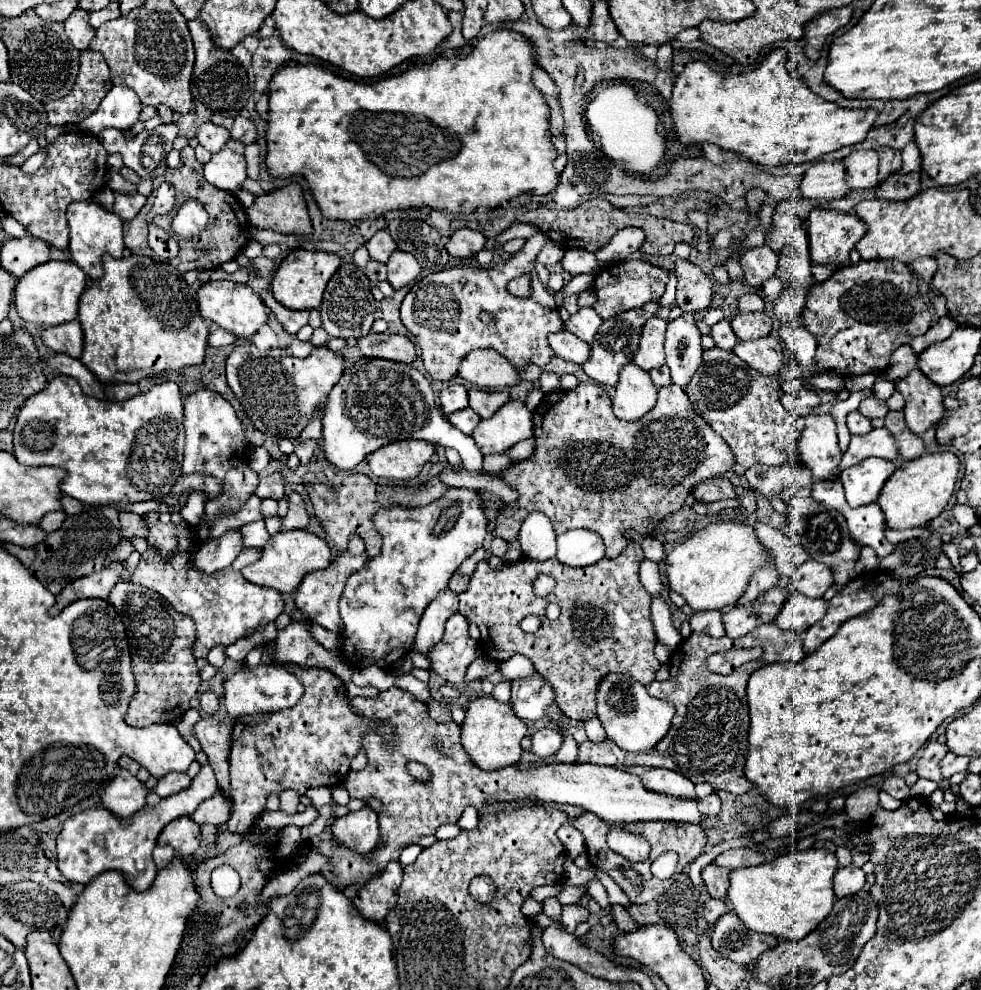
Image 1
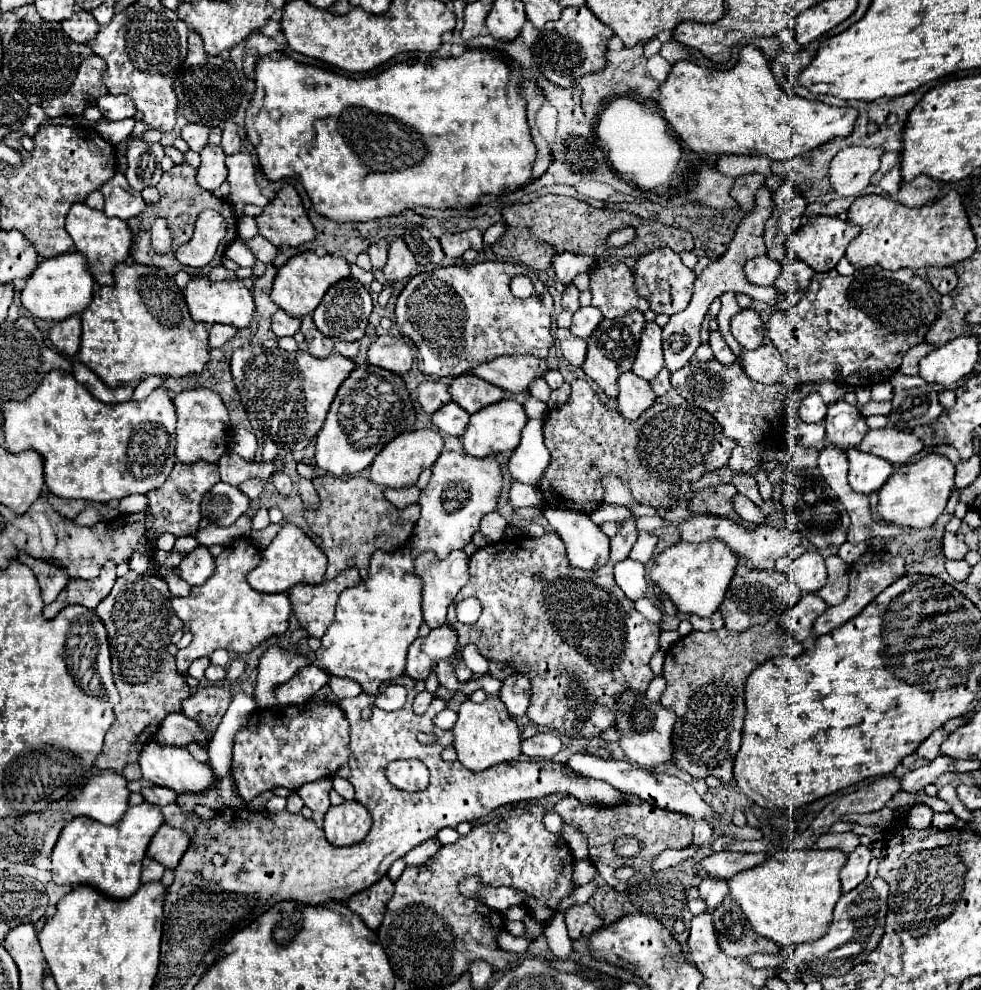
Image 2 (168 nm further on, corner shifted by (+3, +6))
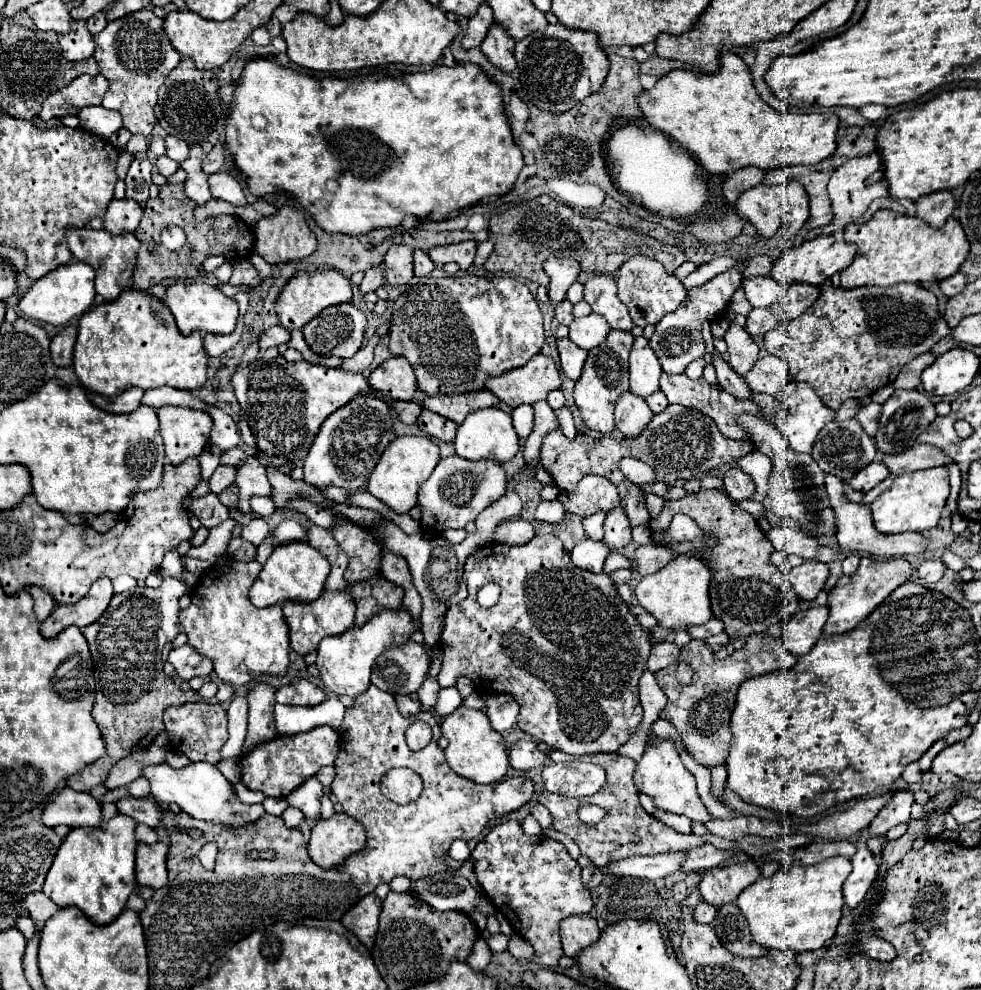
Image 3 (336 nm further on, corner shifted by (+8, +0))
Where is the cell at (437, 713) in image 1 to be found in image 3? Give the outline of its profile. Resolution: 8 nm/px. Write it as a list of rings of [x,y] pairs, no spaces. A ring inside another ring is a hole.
[[[402,695],[402,697],[396,697],[396,703],[398,703],[398,709],[400,709],[400,713],[402,713],[404,717],[410,717],[410,715],[416,715],[416,713],[420,713],[420,709],[422,709],[420,701],[414,701],[414,699],[410,699],[408,695]]]

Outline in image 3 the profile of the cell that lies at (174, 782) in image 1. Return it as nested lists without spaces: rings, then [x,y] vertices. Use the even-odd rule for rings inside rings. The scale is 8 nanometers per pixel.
[[[152,795],[150,797],[142,797],[142,799],[136,799],[136,797],[120,799],[116,805],[118,805],[118,811],[120,813],[130,815],[138,823],[144,823],[144,825],[148,823],[148,827],[158,827],[160,817],[162,817],[162,811],[164,811],[156,803],[156,799]]]

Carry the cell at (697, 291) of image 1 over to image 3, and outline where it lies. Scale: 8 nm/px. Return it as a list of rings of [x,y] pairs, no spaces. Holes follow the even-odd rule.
[[[646,255],[630,257],[622,265],[622,269],[618,269],[616,281],[618,281],[620,301],[628,307],[634,323],[640,325],[640,327],[646,327],[650,323],[656,325],[666,313],[676,311],[678,305],[686,299],[686,293],[688,293],[688,289],[682,285],[682,281],[676,275],[668,273],[658,259],[646,257]]]

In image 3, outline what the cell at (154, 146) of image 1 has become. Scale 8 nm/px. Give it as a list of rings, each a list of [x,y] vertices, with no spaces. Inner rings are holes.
[[[134,159],[124,181],[126,197],[144,203],[148,199],[148,187],[152,185],[152,163],[148,159]]]

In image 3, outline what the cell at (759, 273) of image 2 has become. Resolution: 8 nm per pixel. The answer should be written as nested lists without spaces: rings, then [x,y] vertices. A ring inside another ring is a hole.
[[[760,275],[748,277],[742,283],[742,289],[746,293],[746,299],[752,303],[752,307],[768,307],[784,295],[784,287],[776,279]]]

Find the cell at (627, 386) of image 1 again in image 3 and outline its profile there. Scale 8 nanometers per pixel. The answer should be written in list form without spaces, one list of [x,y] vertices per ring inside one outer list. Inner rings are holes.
[[[626,391],[616,401],[616,427],[622,431],[624,437],[636,437],[644,425],[652,419],[652,411],[644,399]]]

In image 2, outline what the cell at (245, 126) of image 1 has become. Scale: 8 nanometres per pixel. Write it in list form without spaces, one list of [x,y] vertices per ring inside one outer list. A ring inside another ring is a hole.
[[[227,121],[223,125],[223,139],[221,139],[221,147],[225,151],[225,155],[233,155],[237,151],[241,151],[241,139],[237,133],[237,125],[233,121]]]

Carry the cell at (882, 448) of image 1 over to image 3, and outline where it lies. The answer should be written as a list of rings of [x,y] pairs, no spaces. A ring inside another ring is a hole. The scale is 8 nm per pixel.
[[[914,445],[912,449],[906,449],[898,455],[886,455],[886,453],[878,453],[878,459],[890,469],[890,473],[894,475],[902,475],[908,471],[916,471],[916,469],[928,469],[928,467],[936,467],[936,465],[948,465],[952,459],[948,455],[944,455],[940,449],[932,447],[932,445]]]

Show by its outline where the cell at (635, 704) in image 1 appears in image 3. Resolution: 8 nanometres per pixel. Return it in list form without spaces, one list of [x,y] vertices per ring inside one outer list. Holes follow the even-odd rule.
[[[650,735],[644,755],[636,763],[636,773],[634,773],[634,783],[640,793],[648,793],[650,797],[656,799],[656,805],[660,805],[668,813],[676,815],[686,815],[692,821],[698,823],[708,823],[712,821],[710,811],[702,803],[698,791],[696,791],[696,781],[694,775],[684,767],[676,743],[672,739],[660,739],[656,735]]]

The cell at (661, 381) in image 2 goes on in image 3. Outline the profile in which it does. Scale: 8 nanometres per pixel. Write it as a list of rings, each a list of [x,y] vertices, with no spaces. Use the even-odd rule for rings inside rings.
[[[660,391],[652,393],[652,395],[646,399],[646,403],[650,405],[650,409],[652,409],[654,413],[660,413],[662,409],[666,409],[666,407],[668,407],[668,399],[666,399],[666,395],[664,395],[664,393],[660,393]]]

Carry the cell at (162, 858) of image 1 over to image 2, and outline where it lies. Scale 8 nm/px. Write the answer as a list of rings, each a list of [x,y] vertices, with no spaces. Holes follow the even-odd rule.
[[[145,857],[143,859],[143,873],[141,873],[141,883],[151,883],[151,881],[159,881],[163,877],[165,867],[161,867],[161,863],[155,863],[153,859]]]

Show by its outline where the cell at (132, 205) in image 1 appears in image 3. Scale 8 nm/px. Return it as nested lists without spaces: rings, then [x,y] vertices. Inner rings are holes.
[[[112,199],[104,215],[104,229],[110,233],[136,231],[140,217],[142,217],[142,207],[136,201]]]

